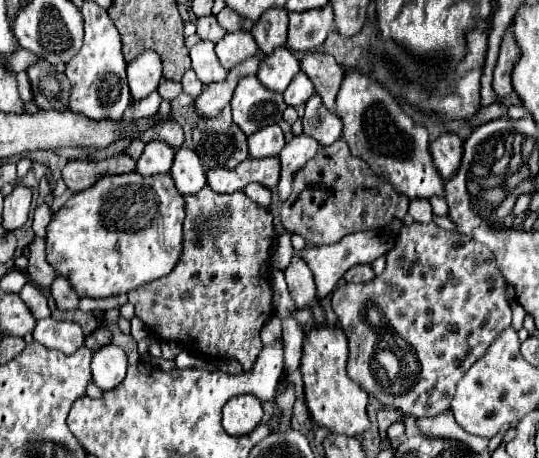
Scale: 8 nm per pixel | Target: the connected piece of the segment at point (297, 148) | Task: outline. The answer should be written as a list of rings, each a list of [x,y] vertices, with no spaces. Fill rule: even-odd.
[[[297,135],[291,139],[291,143],[287,143],[283,147],[283,151],[279,153],[281,159],[281,181],[277,185],[279,197],[285,201],[291,193],[291,183],[293,183],[293,175],[309,161],[317,155],[319,151],[319,143],[313,141],[313,137],[309,135]]]

